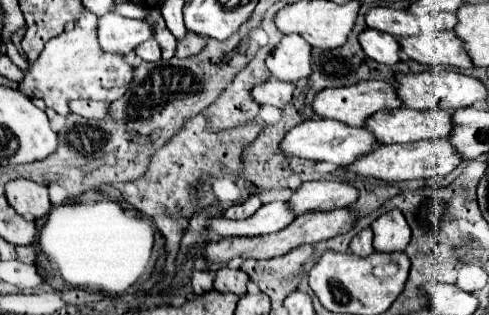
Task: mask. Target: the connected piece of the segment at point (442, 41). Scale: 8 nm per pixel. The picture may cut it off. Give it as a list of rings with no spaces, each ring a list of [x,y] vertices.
[[[435,31],[435,33],[419,33],[417,37],[399,39],[401,49],[417,63],[429,67],[457,67],[471,69],[473,61],[463,49],[463,41],[455,35],[455,31]]]

